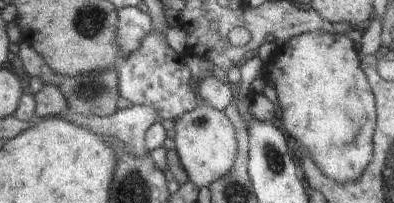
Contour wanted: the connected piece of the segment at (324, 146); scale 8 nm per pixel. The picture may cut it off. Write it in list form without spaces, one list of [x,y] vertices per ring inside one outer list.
[[[310,32],[290,38],[284,46],[276,45],[270,60],[262,62],[262,72],[272,80],[277,95],[277,125],[290,134],[298,152],[310,152],[320,172],[338,184],[358,180],[373,159],[376,95],[370,88],[360,56],[362,48],[350,36]]]

